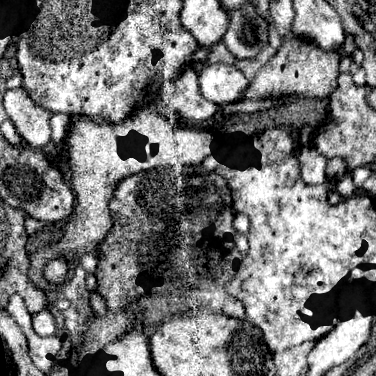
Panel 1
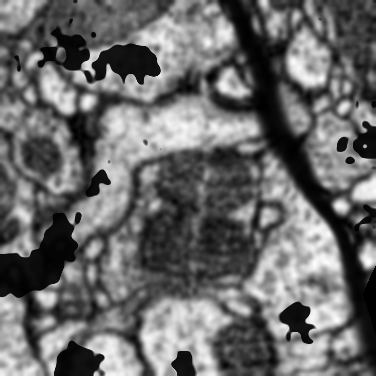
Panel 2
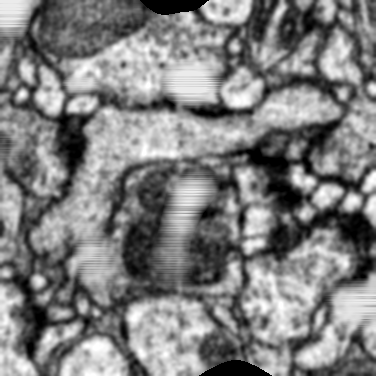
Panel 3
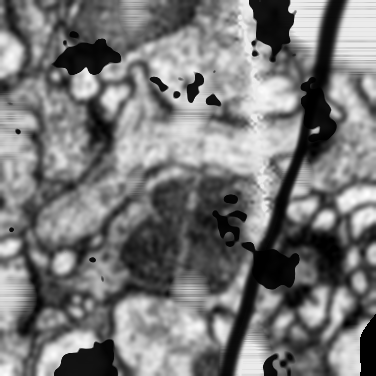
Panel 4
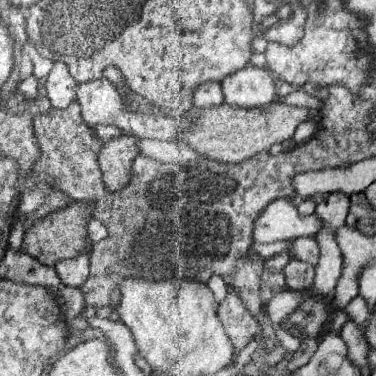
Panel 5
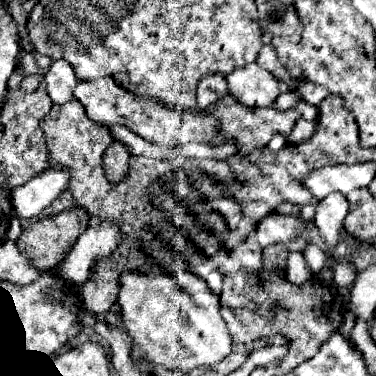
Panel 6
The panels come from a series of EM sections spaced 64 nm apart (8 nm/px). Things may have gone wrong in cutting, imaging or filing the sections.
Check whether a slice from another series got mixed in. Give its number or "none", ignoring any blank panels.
none

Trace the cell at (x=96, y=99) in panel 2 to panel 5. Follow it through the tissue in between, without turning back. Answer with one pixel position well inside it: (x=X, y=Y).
(x=101, y=105)

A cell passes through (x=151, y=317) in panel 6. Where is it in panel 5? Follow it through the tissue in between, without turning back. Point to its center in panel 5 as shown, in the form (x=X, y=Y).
(x=176, y=326)

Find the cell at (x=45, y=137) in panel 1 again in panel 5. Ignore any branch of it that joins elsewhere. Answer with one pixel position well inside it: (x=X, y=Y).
(x=61, y=92)

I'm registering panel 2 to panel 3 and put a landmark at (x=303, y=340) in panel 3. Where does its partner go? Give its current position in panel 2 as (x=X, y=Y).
(x=344, y=321)

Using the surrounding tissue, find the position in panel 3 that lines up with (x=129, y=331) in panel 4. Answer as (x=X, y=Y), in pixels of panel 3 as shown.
(x=141, y=331)

